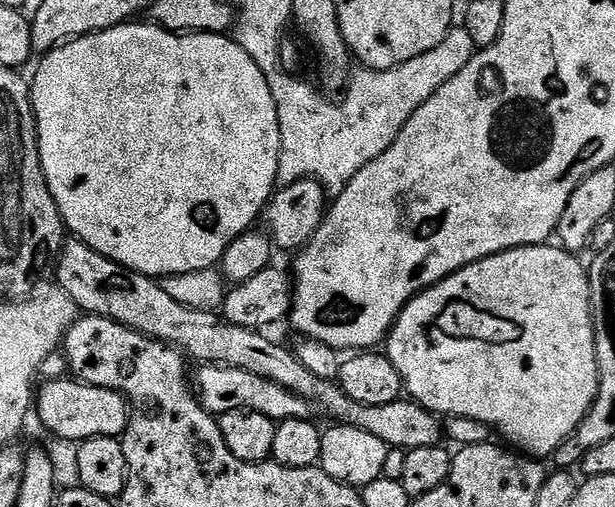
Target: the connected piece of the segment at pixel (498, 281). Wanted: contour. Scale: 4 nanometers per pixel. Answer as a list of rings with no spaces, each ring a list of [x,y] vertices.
[[[544,244],[541,246],[518,246],[515,250],[506,250],[500,254],[489,256],[485,260],[475,262],[472,266],[466,266],[464,270],[458,270],[457,273],[442,278],[438,284],[432,286],[429,290],[422,290],[420,294],[416,294],[414,298],[408,302],[396,320],[395,325],[391,327],[391,333],[385,339],[385,353],[387,359],[393,364],[393,368],[397,368],[397,372],[401,372],[401,380],[405,387],[406,393],[410,395],[416,402],[420,402],[426,410],[431,410],[434,414],[440,416],[450,416],[452,418],[472,418],[473,420],[481,420],[485,425],[490,426],[492,431],[504,434],[508,438],[506,441],[510,443],[516,451],[522,452],[524,455],[530,456],[536,460],[547,460],[555,453],[555,449],[563,445],[564,441],[571,437],[576,428],[585,420],[585,416],[590,412],[595,398],[599,395],[599,365],[597,364],[597,352],[595,351],[595,318],[591,314],[591,280],[589,270],[586,265],[579,263],[580,259],[576,255],[571,254],[568,250],[563,249],[562,245]]]

